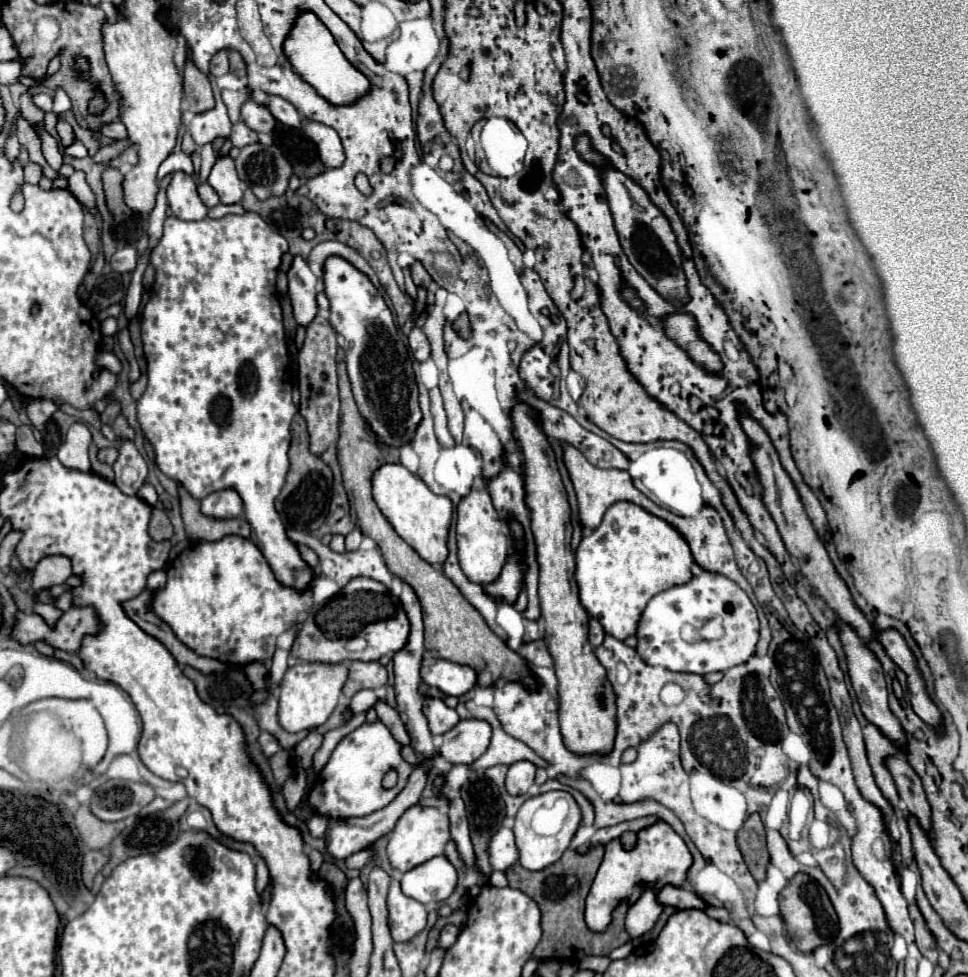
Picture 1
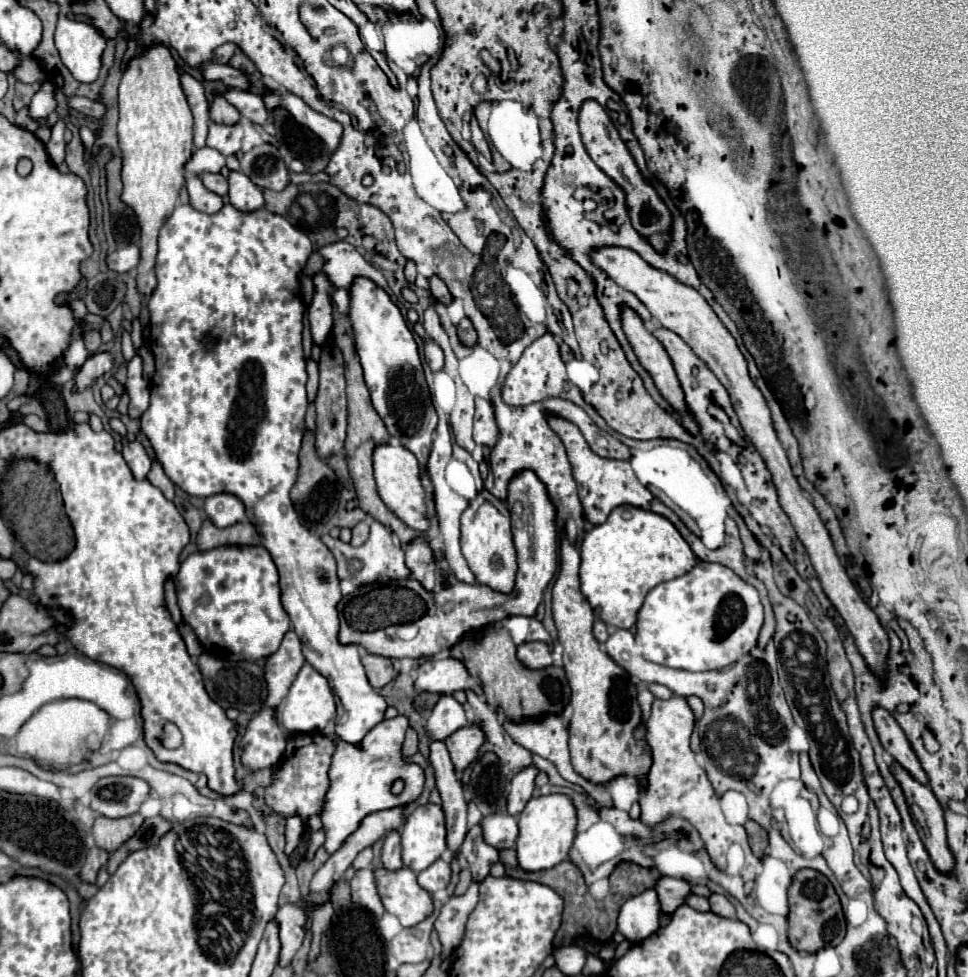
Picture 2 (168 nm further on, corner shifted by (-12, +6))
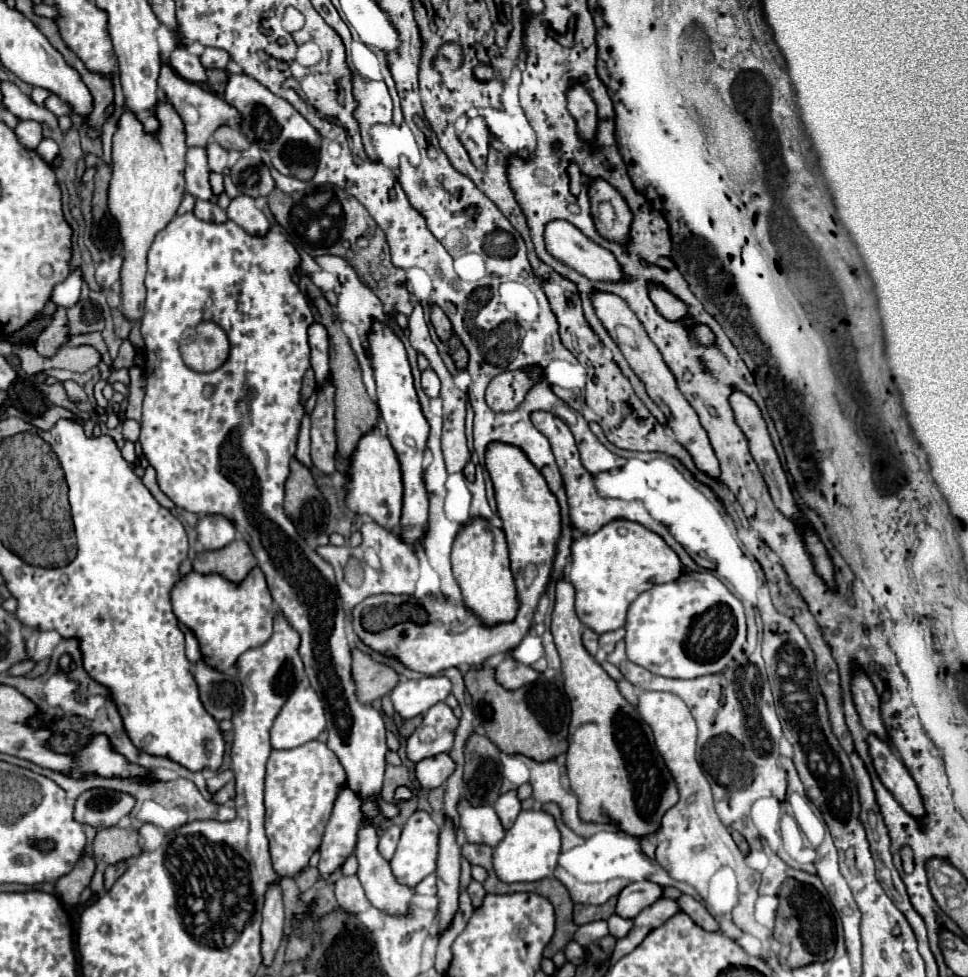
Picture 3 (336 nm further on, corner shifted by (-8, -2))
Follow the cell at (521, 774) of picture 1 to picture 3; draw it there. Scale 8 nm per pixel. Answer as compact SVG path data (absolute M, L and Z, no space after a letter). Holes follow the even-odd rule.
M509 790L509 792L501 794L499 800L495 802L495 812L497 812L503 828L509 830L521 812L521 800L517 798L517 790Z

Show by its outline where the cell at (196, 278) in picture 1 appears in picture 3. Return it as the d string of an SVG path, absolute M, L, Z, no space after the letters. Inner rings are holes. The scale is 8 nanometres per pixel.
M187 212L187 214L177 214L157 236L155 236L155 242L149 250L149 268L147 268L147 278L145 278L145 286L147 286L147 300L145 300L145 314L141 318L141 334L143 334L143 340L145 340L145 378L147 378L147 392L145 392L145 400L143 400L143 418L141 418L141 436L139 436L139 442L141 442L141 448L143 448L143 454L145 458L149 460L149 464L157 470L157 484L159 488L181 508L189 510L189 512L195 512L195 514L223 514L227 516L237 532L249 542L257 562L259 562L259 568L263 570L265 578L267 578L267 586L269 586L269 592L273 596L273 602L275 602L275 608L287 618L289 626L293 630L299 632L301 636L301 644L299 644L299 656L305 664L305 672L307 672L307 678L313 686L313 690L319 694L319 698L327 704L325 708L325 716L327 716L327 732L329 732L329 740L327 740L327 746L337 754L339 762L343 764L345 768L345 774L347 774L347 782L349 786L363 796L365 804L363 804L363 812L367 816L367 822L363 824L363 828L359 830L359 840L357 840L357 850L355 850L355 856L359 860L359 880L365 888L365 894L369 898L369 902L379 908L381 912L385 912L387 916L407 916L409 914L409 906L411 906L411 898L413 898L413 890L409 886L403 886L395 880L393 872L391 872L391 866L389 862L385 862L381 858L381 854L377 852L377 830L369 824L369 818L373 818L377 814L377 796L381 792L381 786L383 786L383 772L385 772L385 754L387 754L387 744L385 744L385 722L383 722L383 714L377 712L375 708L369 708L369 706L363 706L357 698L357 692L355 692L355 682L353 682L353 676L351 676L351 646L347 642L347 636L345 636L345 612L343 612L343 606L341 606L341 600L339 600L339 590L337 590L337 580L335 580L335 574L333 574L333 568L329 566L329 562L325 562L309 544L305 544L305 540L297 534L293 522L285 516L283 512L283 496L285 496L285 480L289 476L289 462L291 458L295 456L295 448L297 448L297 436L299 436L299 426L301 426L301 416L305 412L303 404L301 404L301 380L303 380L303 374L305 370L309 368L309 344L307 344L307 328L313 324L313 314L311 314L311 308L307 304L307 298L301 294L299 286L295 284L295 274L297 274L297 268L301 264L301 256L299 252L295 250L295 246L279 232L279 230L269 230L265 236L251 236L247 234L241 226L237 226L235 222L227 220L223 224L215 224L215 222L203 222L199 218L195 218L195 214ZM203 320L211 320L215 324L219 324L229 342L231 342L231 352L229 352L229 360L213 370L213 372L207 372L207 374L199 374L191 368L185 366L185 362L181 360L181 354L179 354L179 342L181 342L181 336L187 328L195 328L195 324L203 322Z

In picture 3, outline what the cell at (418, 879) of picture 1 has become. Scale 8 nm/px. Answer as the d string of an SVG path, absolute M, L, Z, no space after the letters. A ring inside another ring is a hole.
M429 874L425 880L421 880L421 882L415 886L415 892L417 892L417 894L429 894L429 896L435 896L435 894L437 894L435 880L437 880L437 876L435 876L435 874Z

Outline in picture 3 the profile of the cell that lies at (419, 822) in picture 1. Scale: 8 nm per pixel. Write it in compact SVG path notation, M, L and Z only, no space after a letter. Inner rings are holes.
M415 812L403 826L391 870L399 884L415 888L437 866L439 824L427 812Z

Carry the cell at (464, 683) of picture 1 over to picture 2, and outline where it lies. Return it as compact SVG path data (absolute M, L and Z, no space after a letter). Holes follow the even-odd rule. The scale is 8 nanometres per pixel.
M427 660L417 670L415 690L435 692L435 694L453 694L455 690L465 690L469 678L467 668L455 660Z

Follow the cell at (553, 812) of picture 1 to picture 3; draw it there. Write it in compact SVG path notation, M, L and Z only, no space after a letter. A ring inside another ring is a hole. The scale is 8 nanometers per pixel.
M521 810L513 828L493 850L493 866L503 882L535 882L551 878L561 854L561 832L555 818L543 810Z

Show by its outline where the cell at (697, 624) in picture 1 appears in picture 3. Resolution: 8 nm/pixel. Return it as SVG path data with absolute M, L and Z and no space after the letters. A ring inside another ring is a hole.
M685 572L681 578L643 592L627 612L627 658L667 678L717 674L743 650L747 622L743 602L711 572Z

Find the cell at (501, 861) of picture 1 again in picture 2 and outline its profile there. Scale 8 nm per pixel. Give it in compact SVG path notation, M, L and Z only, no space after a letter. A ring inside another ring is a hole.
M489 814L481 820L483 838L493 848L513 848L517 840L517 820L509 814Z

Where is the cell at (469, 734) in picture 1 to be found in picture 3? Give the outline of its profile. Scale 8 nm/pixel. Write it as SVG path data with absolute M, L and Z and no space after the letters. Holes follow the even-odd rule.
M443 752L443 754L437 754L437 756L417 762L415 774L423 788L433 790L433 788L441 786L455 772L455 766L457 764L453 762L453 758L447 752Z

